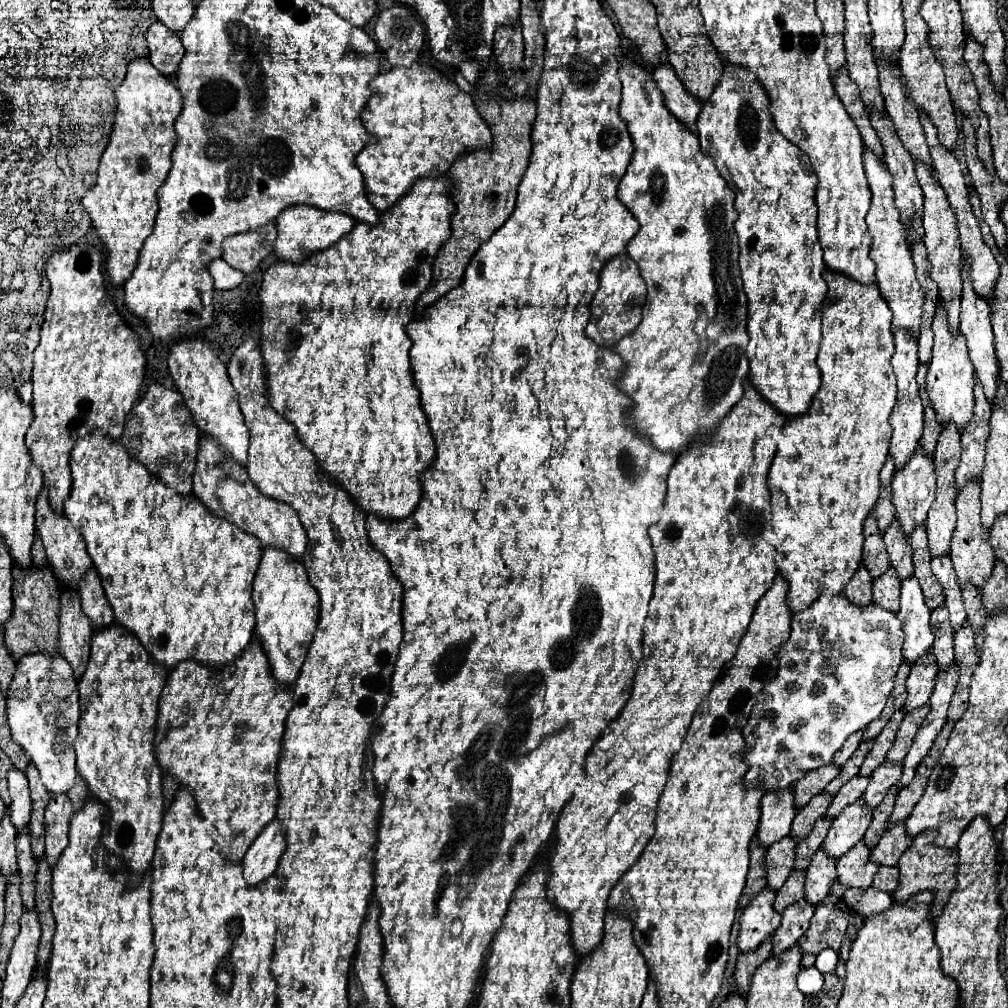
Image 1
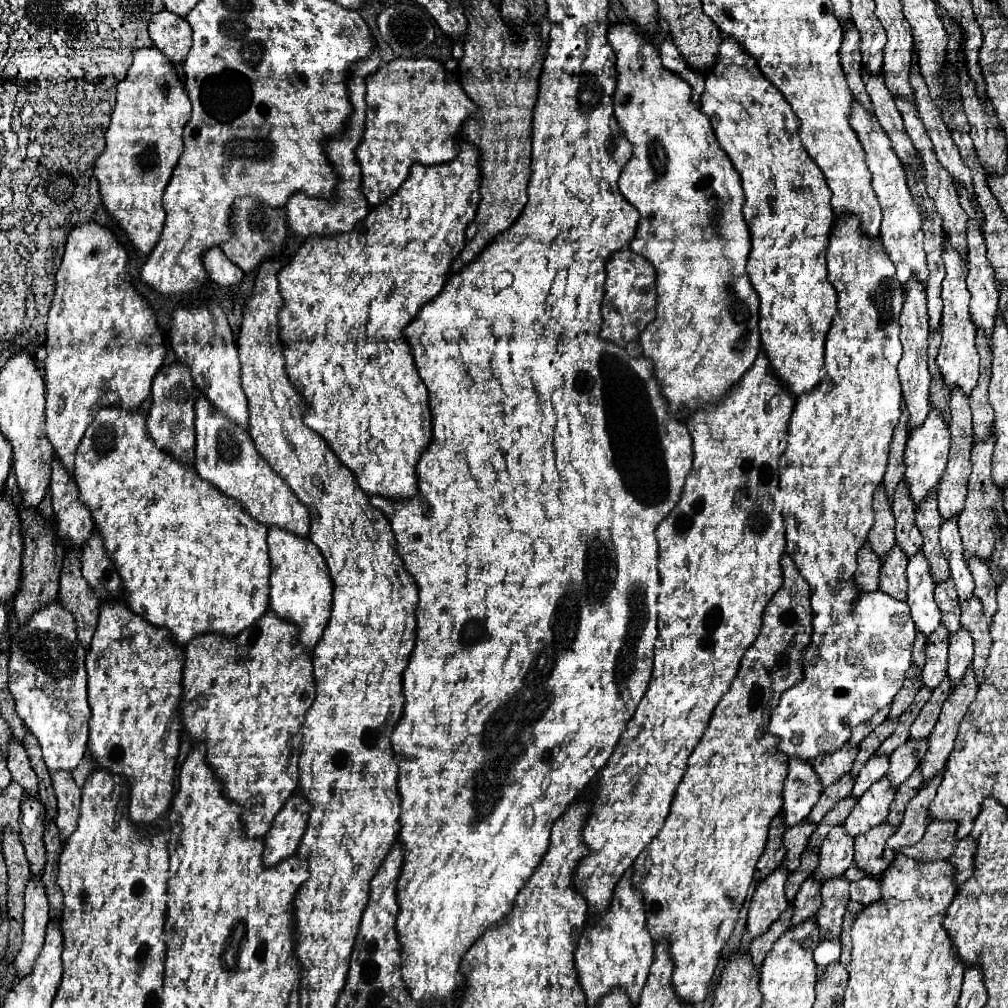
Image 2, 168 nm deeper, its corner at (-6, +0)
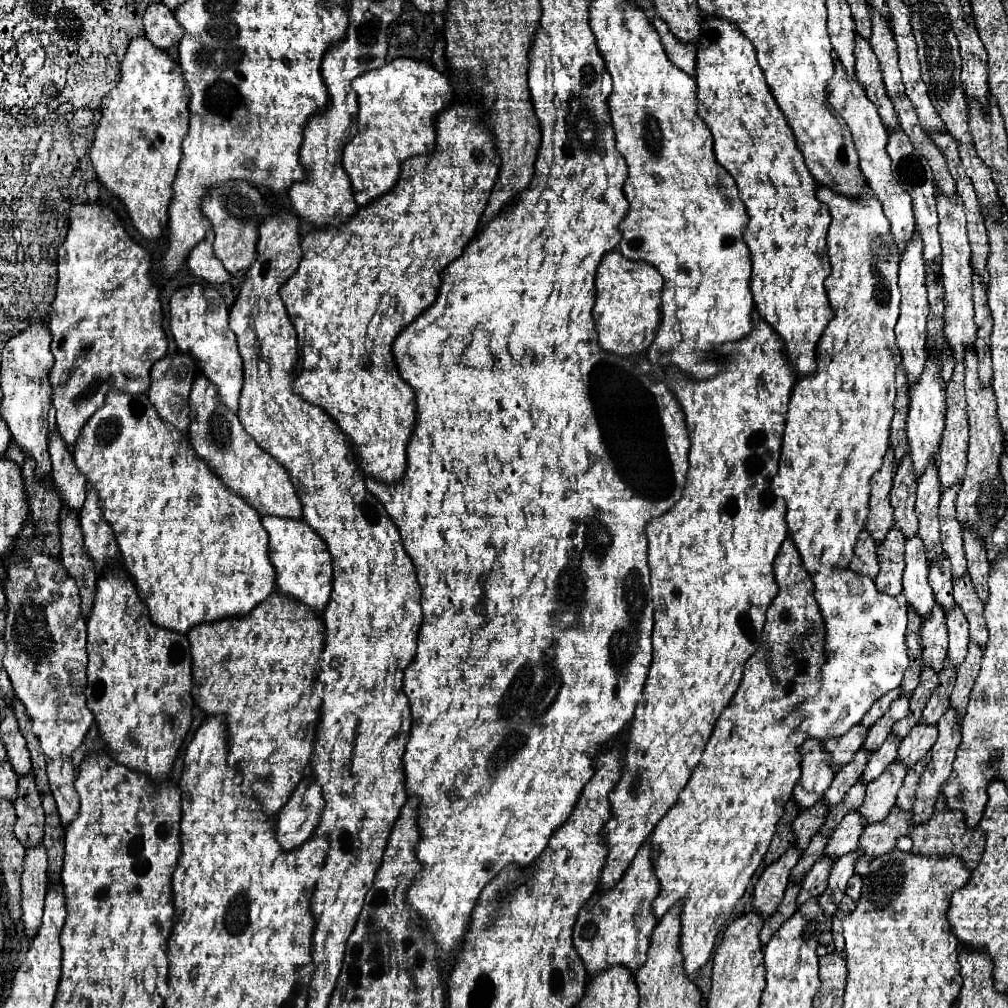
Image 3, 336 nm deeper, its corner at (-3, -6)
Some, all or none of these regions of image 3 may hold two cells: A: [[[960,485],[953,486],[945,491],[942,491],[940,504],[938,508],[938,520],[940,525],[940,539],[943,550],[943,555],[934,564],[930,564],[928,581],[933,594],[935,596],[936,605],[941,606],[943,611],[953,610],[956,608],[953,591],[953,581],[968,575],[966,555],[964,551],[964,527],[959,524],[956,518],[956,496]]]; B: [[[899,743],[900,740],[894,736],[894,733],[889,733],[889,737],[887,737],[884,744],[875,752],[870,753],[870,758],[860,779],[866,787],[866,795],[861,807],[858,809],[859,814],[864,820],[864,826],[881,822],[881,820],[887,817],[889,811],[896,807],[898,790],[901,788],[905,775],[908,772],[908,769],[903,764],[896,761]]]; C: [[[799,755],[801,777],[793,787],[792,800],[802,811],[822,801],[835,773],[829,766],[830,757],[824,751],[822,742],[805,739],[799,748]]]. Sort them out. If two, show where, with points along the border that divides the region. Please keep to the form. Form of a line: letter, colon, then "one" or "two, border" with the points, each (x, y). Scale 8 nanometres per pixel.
A: two, border (944, 553), (950, 563), (951, 576), (954, 579)
B: two, border (895, 761), (880, 774), (866, 787)
C: one

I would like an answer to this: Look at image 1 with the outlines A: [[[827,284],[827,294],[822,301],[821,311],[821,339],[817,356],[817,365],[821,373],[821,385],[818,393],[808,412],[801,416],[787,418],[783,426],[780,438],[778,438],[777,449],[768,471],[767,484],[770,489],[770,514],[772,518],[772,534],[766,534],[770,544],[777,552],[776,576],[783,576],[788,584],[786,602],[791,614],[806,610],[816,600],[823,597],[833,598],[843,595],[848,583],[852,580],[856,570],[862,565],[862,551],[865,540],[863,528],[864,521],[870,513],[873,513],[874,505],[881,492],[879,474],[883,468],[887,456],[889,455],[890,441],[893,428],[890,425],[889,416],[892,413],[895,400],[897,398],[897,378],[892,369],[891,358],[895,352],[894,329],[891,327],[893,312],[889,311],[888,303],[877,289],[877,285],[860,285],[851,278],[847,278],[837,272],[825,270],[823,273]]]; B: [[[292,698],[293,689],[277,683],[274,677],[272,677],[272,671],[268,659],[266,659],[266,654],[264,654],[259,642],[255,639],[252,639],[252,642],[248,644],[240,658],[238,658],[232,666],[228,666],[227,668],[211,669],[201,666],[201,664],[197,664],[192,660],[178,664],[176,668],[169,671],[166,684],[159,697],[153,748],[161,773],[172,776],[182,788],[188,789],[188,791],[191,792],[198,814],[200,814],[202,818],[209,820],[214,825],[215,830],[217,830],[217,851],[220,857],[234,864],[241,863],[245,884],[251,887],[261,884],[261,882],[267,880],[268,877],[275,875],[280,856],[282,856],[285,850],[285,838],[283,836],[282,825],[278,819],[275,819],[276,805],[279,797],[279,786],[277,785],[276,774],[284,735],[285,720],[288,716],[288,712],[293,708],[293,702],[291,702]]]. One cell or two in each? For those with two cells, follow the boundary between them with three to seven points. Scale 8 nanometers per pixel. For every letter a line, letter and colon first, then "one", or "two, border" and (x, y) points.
A: one
B: two, border (274, 818), (251, 842), (241, 858), (241, 862)

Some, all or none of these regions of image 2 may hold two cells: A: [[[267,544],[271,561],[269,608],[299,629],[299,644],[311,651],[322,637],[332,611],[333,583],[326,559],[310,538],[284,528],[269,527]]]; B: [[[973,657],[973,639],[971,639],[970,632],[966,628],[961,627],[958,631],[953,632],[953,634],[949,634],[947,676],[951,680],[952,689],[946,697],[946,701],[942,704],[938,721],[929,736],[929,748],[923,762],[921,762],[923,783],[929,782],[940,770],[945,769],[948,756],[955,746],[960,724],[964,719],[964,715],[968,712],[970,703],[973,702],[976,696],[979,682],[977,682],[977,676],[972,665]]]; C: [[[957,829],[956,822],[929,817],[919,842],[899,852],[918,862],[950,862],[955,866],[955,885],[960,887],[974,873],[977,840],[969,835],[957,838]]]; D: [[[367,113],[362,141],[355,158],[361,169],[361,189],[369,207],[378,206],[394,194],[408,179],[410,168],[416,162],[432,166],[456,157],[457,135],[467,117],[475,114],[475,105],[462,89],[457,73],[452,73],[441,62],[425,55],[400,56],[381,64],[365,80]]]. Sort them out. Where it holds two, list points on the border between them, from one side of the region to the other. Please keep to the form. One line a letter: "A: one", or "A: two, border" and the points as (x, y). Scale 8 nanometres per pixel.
A: one
B: two, border (971, 663), (961, 676), (952, 688)
C: one
D: one

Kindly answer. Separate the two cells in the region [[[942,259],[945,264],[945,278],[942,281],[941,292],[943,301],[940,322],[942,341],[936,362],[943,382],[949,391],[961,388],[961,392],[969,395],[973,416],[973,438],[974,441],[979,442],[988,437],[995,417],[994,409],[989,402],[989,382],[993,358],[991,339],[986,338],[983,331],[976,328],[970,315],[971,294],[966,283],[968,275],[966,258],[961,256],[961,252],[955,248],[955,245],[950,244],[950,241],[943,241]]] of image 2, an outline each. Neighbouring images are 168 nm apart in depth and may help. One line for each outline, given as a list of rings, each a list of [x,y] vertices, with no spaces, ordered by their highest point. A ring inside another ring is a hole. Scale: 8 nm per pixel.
[[[943,241],[942,259],[945,264],[945,278],[942,281],[941,297],[943,301],[943,312],[940,322],[942,341],[939,348],[936,362],[940,369],[943,382],[949,388],[949,391],[954,388],[961,388],[961,392],[970,395],[979,377],[980,355],[978,354],[975,344],[975,334],[977,332],[976,325],[970,315],[971,294],[968,291],[966,277],[968,275],[968,266],[966,258],[961,256],[961,252],[955,248],[955,245],[950,244],[950,241]]]
[[[977,329],[975,344],[980,355],[979,377],[974,390],[969,395],[972,411],[973,438],[979,442],[985,440],[993,427],[994,409],[989,402],[989,382],[991,377],[992,349],[991,339]]]

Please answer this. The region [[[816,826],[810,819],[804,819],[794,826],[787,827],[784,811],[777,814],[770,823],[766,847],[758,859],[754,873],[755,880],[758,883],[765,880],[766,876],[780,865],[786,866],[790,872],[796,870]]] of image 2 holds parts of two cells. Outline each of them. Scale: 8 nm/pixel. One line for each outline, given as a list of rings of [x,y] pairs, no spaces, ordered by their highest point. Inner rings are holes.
[[[781,811],[770,823],[766,847],[757,862],[754,876],[758,883],[765,880],[766,876],[776,870],[777,866],[783,865],[786,854],[783,837],[786,830],[784,811]]]
[[[804,819],[794,826],[787,827],[783,837],[786,852],[783,865],[788,868],[788,871],[793,872],[798,868],[803,852],[807,850],[810,836],[816,826],[817,824],[810,819]]]

